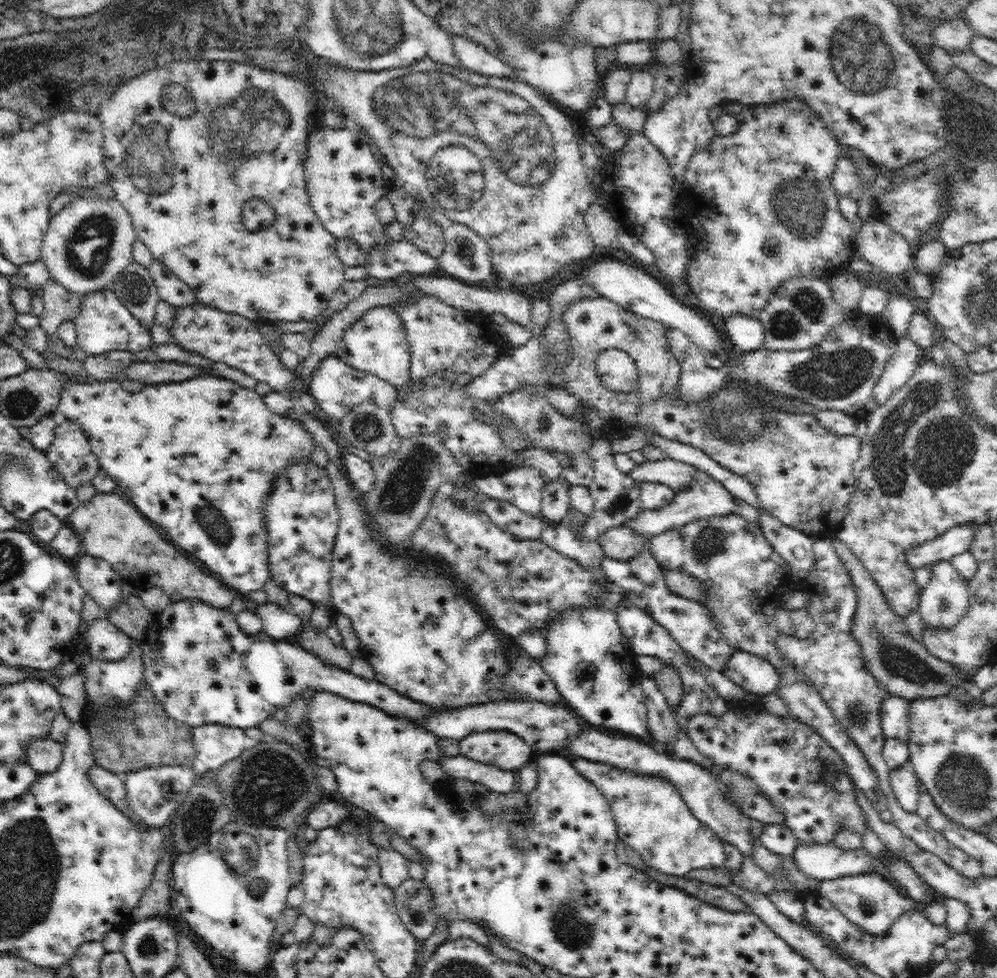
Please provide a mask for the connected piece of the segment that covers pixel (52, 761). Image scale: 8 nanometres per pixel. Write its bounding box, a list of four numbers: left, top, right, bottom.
[27,739,63,775]

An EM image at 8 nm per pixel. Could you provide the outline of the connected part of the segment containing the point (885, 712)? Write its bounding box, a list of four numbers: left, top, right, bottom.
[880,695,910,744]

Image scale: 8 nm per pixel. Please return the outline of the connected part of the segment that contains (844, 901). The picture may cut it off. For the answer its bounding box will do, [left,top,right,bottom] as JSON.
[818,872,918,936]

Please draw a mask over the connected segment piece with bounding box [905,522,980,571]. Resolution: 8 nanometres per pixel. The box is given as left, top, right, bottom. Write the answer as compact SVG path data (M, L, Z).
M968 522L947 530L934 540L923 542L906 551L905 557L912 570L933 564L942 559L950 561L953 556L966 552L971 545L971 538L980 526L977 522Z

